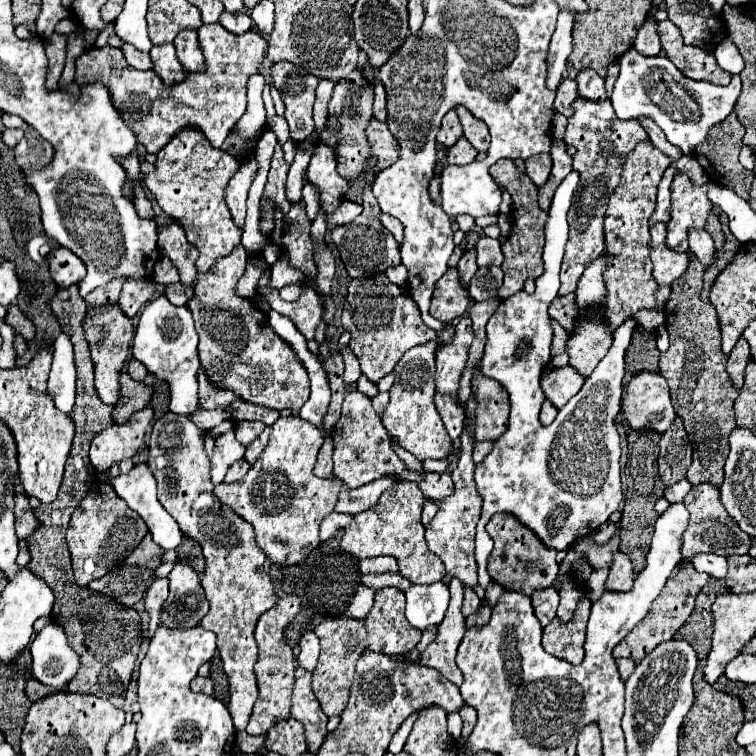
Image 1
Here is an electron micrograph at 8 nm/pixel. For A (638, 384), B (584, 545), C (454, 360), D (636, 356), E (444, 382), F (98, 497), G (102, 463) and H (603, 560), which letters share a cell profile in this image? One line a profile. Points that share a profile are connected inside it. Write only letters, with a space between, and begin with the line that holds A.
A
B H
C E
D
F
G

